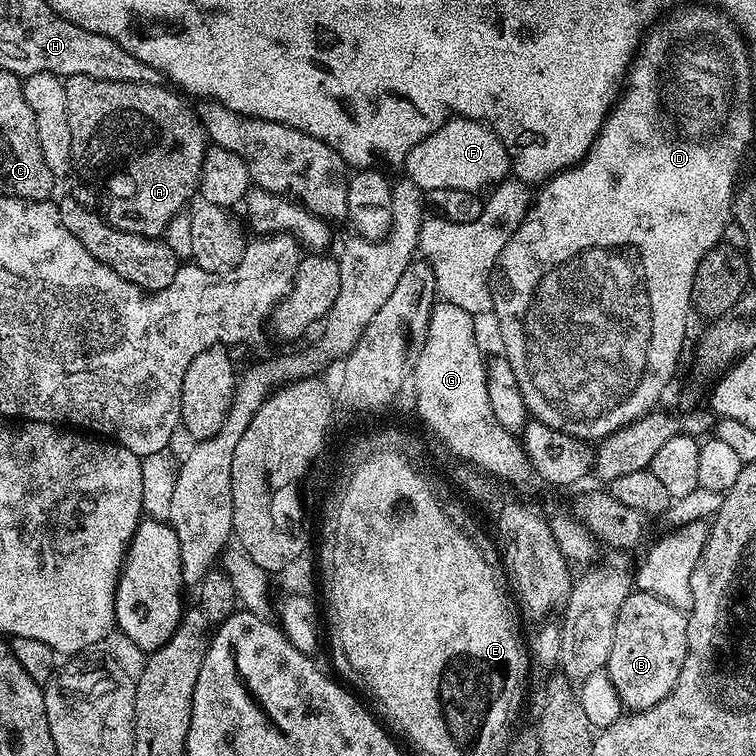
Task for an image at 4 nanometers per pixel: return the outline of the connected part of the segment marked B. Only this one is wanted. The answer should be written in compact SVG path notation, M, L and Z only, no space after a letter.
M633 590L626 598L626 602L622 602L622 610L618 610L618 622L614 626L614 646L610 646L610 658L608 659L607 674L610 682L613 683L614 690L620 696L620 703L630 710L643 710L654 706L658 702L662 702L662 698L666 698L666 694L670 694L670 690L674 690L674 686L678 682L678 674L682 674L682 662L686 662L686 654L688 653L688 617L682 610L678 610L674 606L670 606L670 602L666 602L662 598L658 598L649 592Z

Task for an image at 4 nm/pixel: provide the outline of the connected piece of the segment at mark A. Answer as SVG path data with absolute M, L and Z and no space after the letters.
M70 76L64 80L75 175L80 175L81 182L94 195L101 196L98 212L109 224L123 232L153 238L163 237L169 222L187 209L184 207L192 196L194 200L200 186L200 167L210 147L197 109L191 108L183 95L164 87L163 83L106 82L85 76Z

